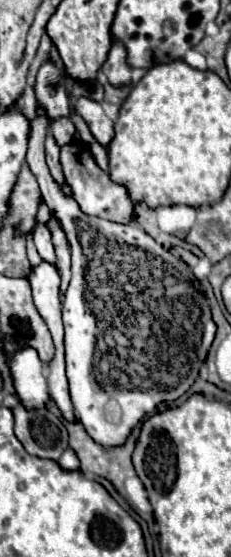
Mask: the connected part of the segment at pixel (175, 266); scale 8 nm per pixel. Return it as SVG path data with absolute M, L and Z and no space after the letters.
M37 109L31 127L33 131L29 137L27 165L39 183L45 203L61 221L71 249L71 281L61 303L65 323L66 376L71 401L77 421L87 429L87 435L105 449L113 449L115 445L123 445L123 441L127 441L133 427L145 415L157 413L161 405L177 401L191 389L213 341L211 329L207 327L213 327L215 321L211 319L209 303L199 291L197 279L181 259L155 243L153 237L149 237L141 227L85 215L75 199L63 195L45 163L43 143L47 135L47 117L43 111Z

